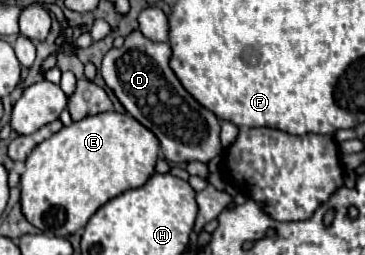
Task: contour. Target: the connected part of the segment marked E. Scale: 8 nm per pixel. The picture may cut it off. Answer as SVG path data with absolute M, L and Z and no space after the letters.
M103 112L95 116L87 116L71 126L59 130L45 142L33 148L33 152L25 160L25 174L21 176L21 208L25 218L37 226L41 232L65 238L67 234L77 232L87 224L87 220L111 198L143 186L155 172L155 164L159 158L159 140L157 136L139 124L129 114L119 112Z

